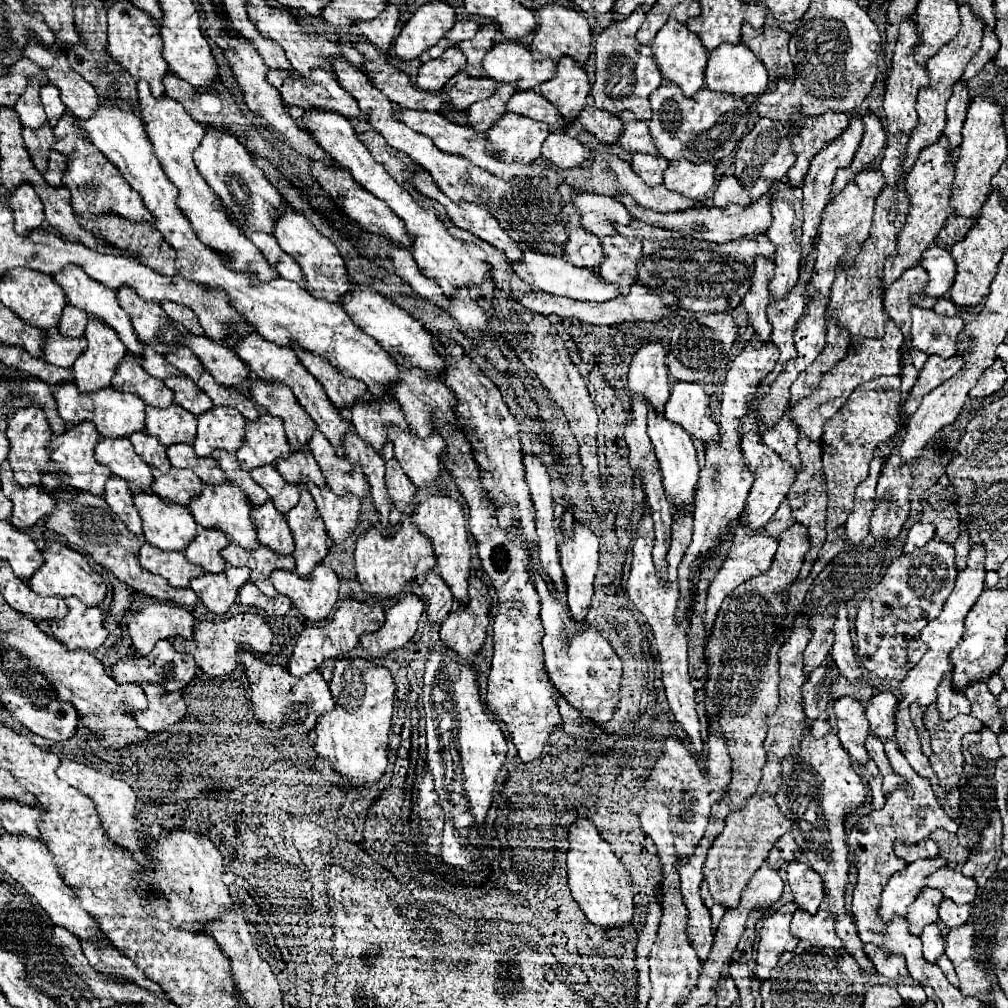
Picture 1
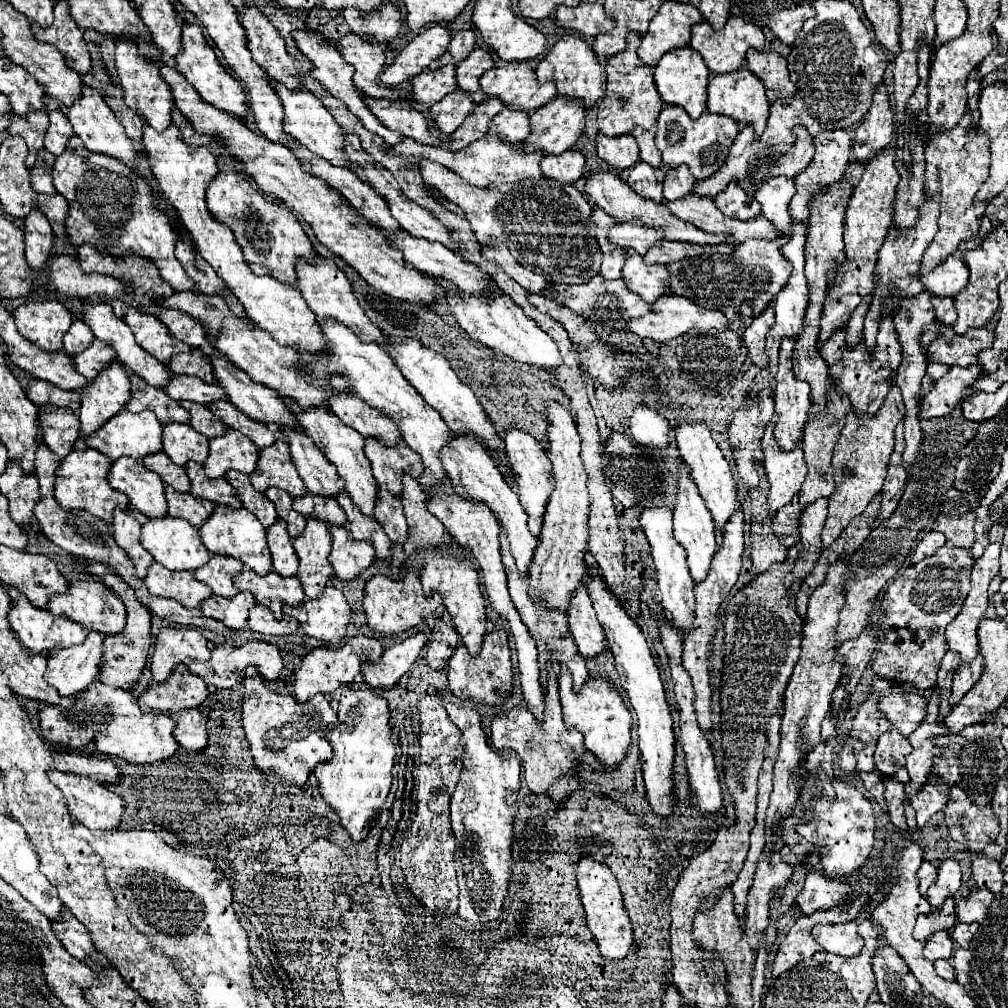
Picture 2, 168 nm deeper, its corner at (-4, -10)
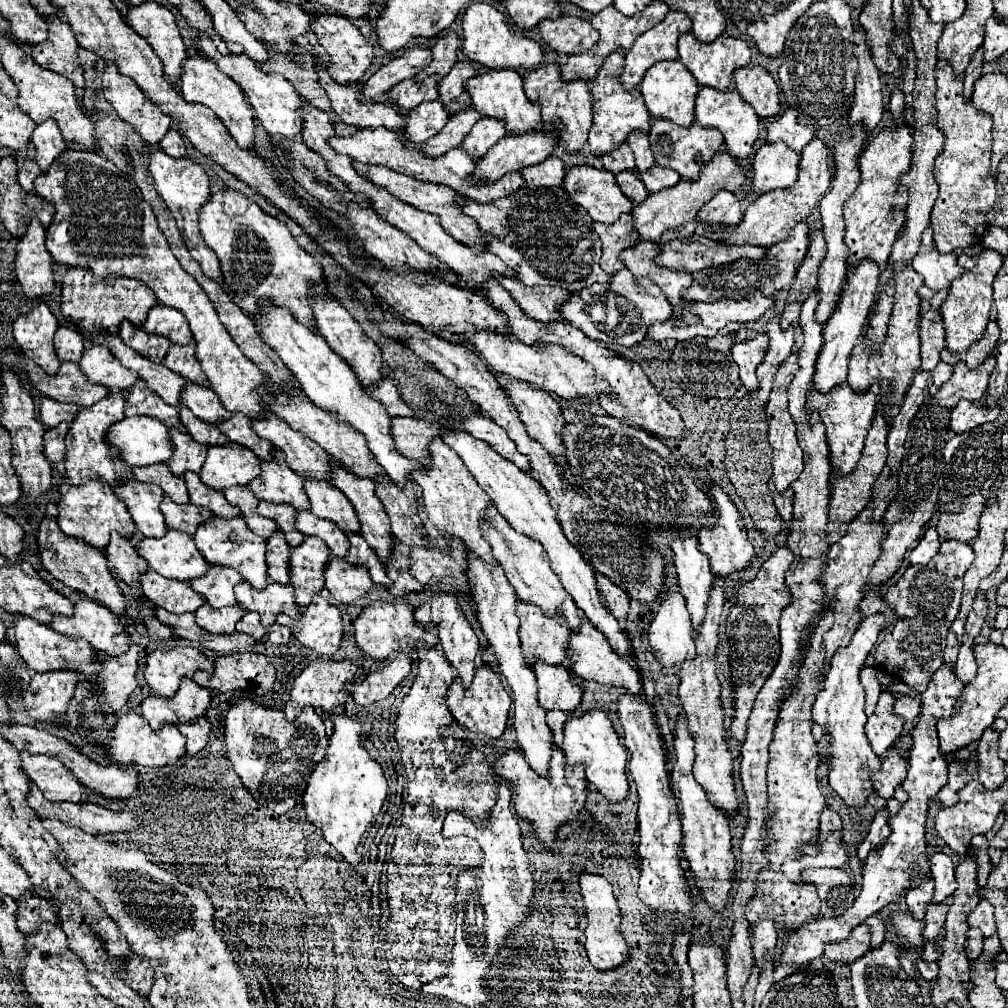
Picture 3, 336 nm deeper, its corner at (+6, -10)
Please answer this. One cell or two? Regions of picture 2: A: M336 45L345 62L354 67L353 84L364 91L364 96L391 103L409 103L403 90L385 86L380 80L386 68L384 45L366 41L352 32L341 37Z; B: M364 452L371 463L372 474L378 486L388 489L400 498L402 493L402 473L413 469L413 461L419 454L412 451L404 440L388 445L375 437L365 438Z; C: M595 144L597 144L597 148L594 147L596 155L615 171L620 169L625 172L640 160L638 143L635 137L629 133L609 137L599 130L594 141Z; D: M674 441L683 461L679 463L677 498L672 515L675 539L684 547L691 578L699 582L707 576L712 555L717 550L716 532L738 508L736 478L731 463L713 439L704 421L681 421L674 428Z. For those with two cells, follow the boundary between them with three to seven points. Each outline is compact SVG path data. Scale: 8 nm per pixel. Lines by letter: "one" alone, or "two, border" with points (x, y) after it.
A: one
B: one
C: one
D: two, border (683, 460), (690, 468), (690, 475), (712, 516), (712, 521), (717, 530)

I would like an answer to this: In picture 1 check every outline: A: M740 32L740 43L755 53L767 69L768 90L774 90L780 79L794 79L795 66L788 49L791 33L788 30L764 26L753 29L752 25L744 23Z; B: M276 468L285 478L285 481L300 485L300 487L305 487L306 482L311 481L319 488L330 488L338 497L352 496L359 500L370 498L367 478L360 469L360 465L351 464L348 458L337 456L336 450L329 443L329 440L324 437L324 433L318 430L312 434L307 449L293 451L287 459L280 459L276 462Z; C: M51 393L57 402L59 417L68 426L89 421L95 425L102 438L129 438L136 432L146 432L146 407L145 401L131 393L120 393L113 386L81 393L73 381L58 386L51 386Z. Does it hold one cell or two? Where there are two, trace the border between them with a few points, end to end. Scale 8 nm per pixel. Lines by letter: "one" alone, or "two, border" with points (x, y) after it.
A: one
B: two, border (308, 447), (319, 467), (328, 487)
C: one

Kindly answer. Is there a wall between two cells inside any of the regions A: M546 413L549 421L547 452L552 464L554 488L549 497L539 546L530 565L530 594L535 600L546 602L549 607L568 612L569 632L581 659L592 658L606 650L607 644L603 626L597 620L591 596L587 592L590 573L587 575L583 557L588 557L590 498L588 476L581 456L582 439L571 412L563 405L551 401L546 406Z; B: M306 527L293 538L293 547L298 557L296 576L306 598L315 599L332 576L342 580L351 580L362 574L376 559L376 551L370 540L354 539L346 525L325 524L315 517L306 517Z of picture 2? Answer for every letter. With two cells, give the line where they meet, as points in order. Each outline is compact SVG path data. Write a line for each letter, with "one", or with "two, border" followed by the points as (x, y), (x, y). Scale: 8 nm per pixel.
A: two, border (586, 579), (584, 578), (578, 583), (570, 596), (567, 607), (568, 611)
B: two, border (328, 524), (327, 530), (330, 535), (331, 548), (327, 558), (332, 566), (334, 575)

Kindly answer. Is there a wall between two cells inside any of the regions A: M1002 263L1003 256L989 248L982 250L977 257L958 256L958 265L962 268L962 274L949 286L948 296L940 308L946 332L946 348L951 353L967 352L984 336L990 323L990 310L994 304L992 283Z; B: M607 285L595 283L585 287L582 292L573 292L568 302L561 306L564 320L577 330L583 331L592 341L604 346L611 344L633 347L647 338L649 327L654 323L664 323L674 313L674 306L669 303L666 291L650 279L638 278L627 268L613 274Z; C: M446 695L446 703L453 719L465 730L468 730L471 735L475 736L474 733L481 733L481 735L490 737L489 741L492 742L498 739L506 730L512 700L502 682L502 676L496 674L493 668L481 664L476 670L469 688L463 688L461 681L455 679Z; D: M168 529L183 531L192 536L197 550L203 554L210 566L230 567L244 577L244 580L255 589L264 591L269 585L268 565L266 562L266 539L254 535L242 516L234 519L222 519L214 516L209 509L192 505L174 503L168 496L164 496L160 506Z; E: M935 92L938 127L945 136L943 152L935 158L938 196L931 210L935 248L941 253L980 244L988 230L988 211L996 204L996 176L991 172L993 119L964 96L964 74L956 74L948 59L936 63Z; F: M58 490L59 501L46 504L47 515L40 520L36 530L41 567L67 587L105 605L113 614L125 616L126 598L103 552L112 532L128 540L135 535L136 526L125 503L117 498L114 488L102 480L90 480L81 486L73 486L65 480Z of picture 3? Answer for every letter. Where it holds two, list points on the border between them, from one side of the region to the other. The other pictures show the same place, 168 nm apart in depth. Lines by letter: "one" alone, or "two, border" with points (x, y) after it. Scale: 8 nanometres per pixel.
A: one
B: one
C: one
D: two, border (214, 516), (206, 520), (191, 535)
E: one
F: two, border (58, 502), (56, 522), (60, 530), (64, 534), (102, 551)

